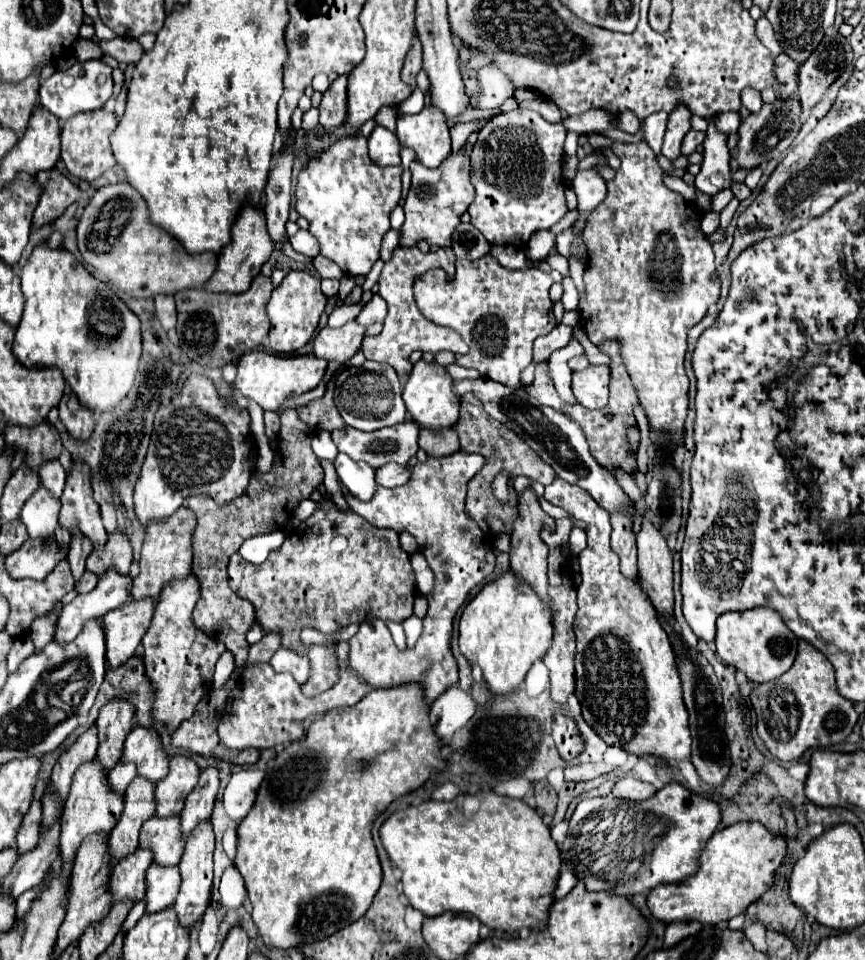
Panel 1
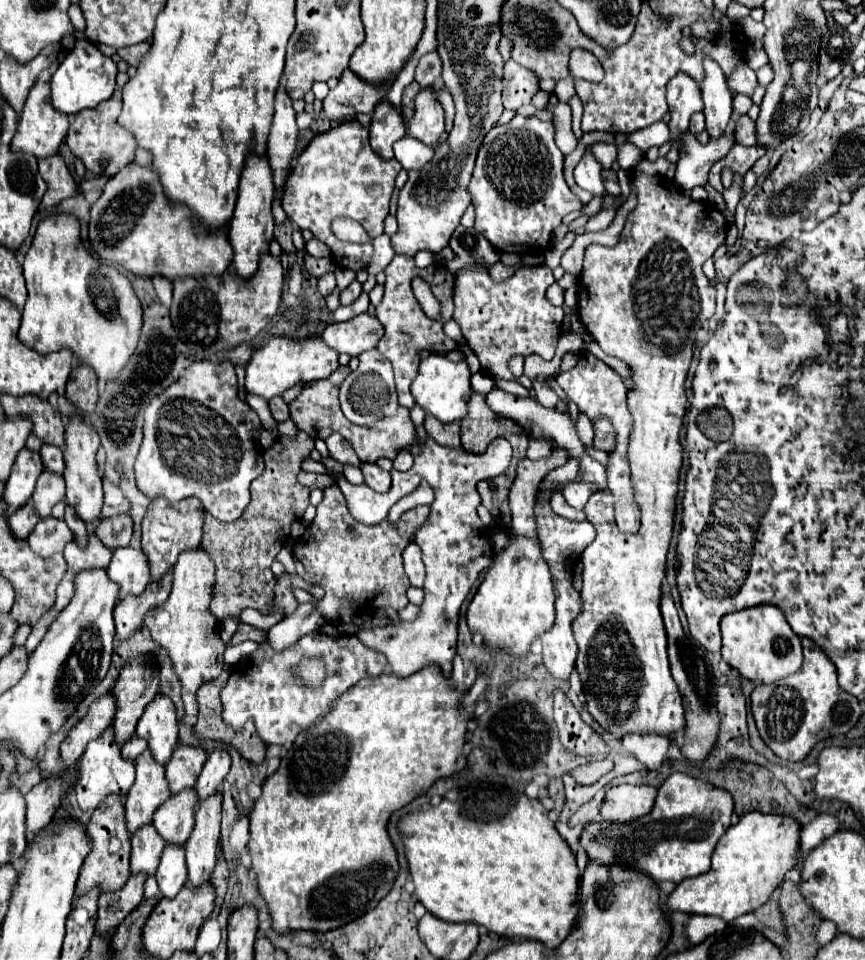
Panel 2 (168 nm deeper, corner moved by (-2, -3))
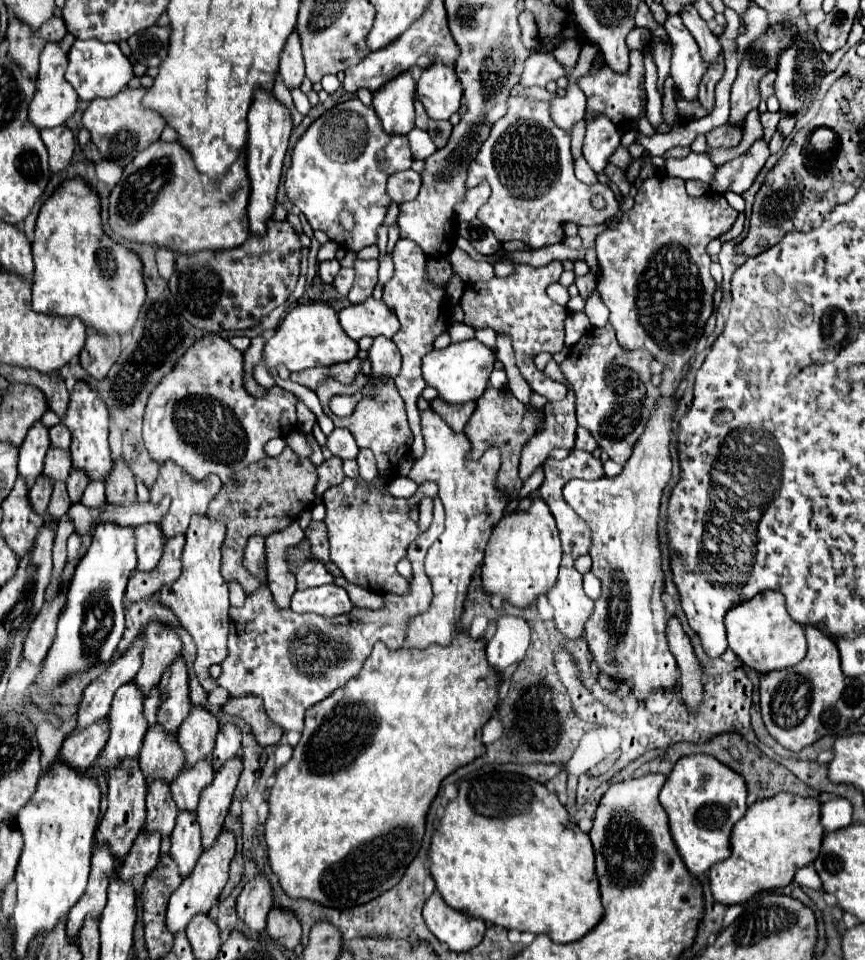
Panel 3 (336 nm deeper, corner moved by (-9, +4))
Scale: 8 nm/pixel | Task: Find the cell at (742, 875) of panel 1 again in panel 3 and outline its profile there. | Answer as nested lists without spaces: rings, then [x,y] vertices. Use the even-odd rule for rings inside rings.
[[[778,794],[776,798],[754,802],[752,806],[748,806],[746,816],[736,822],[730,834],[730,850],[732,850],[730,858],[708,870],[708,880],[714,900],[724,906],[744,904],[746,900],[750,900],[760,892],[788,886],[796,870],[806,864],[812,864],[814,858],[818,856],[822,834],[824,830],[820,830],[820,804],[814,798],[796,798],[792,794]]]

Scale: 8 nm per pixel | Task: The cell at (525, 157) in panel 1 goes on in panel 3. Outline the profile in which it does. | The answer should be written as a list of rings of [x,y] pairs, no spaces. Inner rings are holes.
[[[510,98],[508,100],[508,114],[492,126],[492,134],[480,146],[480,152],[474,160],[474,164],[468,170],[468,180],[466,186],[474,188],[482,180],[490,184],[490,198],[488,202],[478,210],[478,220],[486,224],[500,242],[508,240],[522,240],[524,244],[532,248],[542,248],[550,244],[562,242],[562,224],[564,222],[574,222],[578,226],[596,226],[602,224],[606,218],[616,216],[620,210],[618,200],[614,198],[614,192],[604,186],[604,184],[594,184],[586,186],[574,176],[574,160],[570,154],[570,134],[566,134],[562,128],[558,128],[548,112],[548,102],[538,102],[532,98]],[[600,194],[606,202],[602,210],[596,210],[592,206],[592,196]]]

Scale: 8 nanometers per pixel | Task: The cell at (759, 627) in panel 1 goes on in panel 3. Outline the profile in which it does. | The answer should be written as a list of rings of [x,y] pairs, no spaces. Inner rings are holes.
[[[762,592],[748,602],[742,602],[726,614],[728,648],[752,670],[768,674],[774,670],[790,668],[806,656],[804,626],[794,622],[786,610],[784,596],[780,592]]]

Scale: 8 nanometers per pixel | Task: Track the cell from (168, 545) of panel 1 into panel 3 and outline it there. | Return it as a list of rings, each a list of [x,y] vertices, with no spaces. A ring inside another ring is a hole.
[[[166,462],[164,466],[160,466],[158,480],[156,480],[156,484],[152,486],[152,490],[150,490],[150,502],[160,504],[160,500],[162,500],[164,496],[170,496],[170,498],[172,498],[172,504],[170,504],[168,512],[164,514],[164,518],[162,518],[162,522],[160,522],[160,530],[162,530],[162,534],[164,534],[164,538],[170,540],[170,538],[174,538],[174,536],[178,536],[178,534],[186,534],[192,516],[196,516],[196,514],[198,514],[198,516],[206,516],[208,504],[210,504],[210,500],[218,494],[220,488],[222,488],[220,478],[216,478],[214,474],[212,474],[212,478],[204,478],[204,480],[196,482],[196,480],[188,478],[188,474],[184,474],[184,470],[180,470],[178,466],[172,466],[172,462]]]

